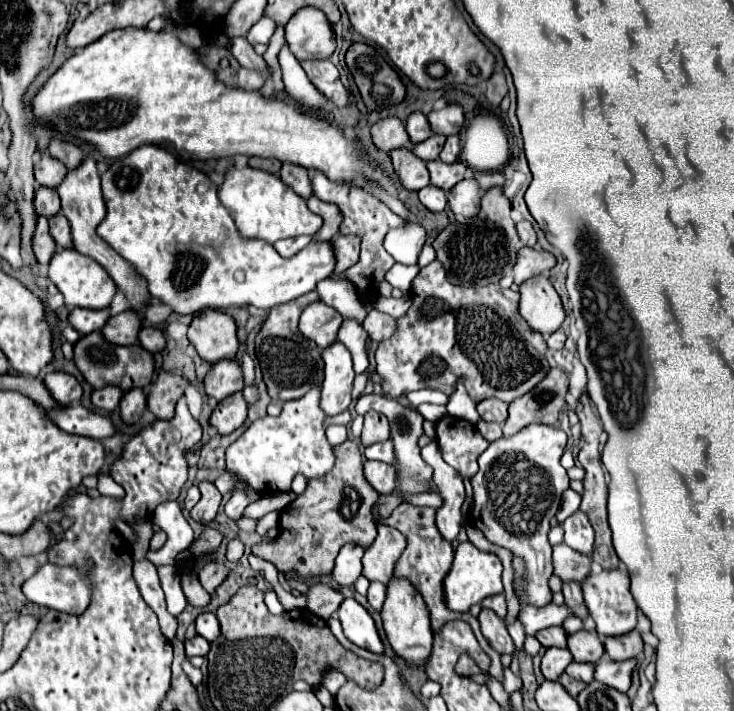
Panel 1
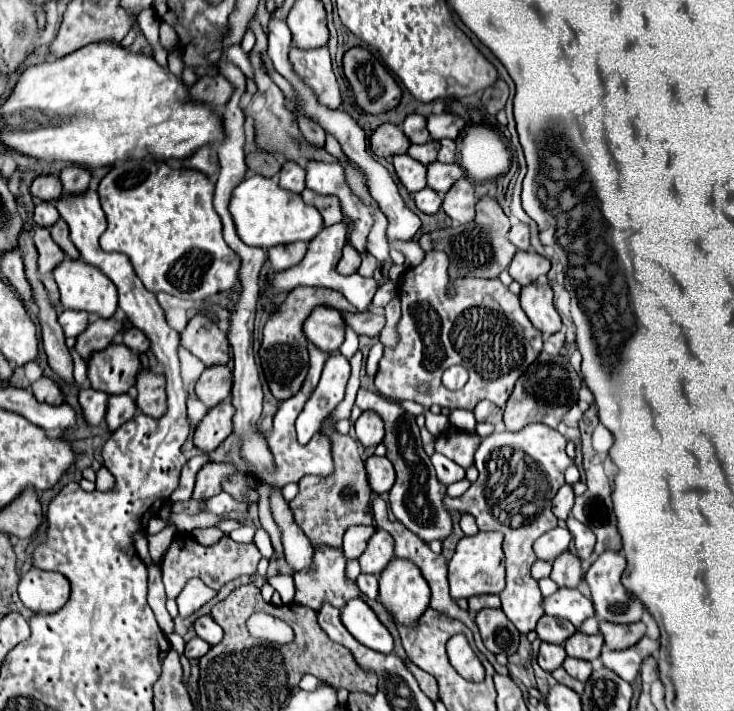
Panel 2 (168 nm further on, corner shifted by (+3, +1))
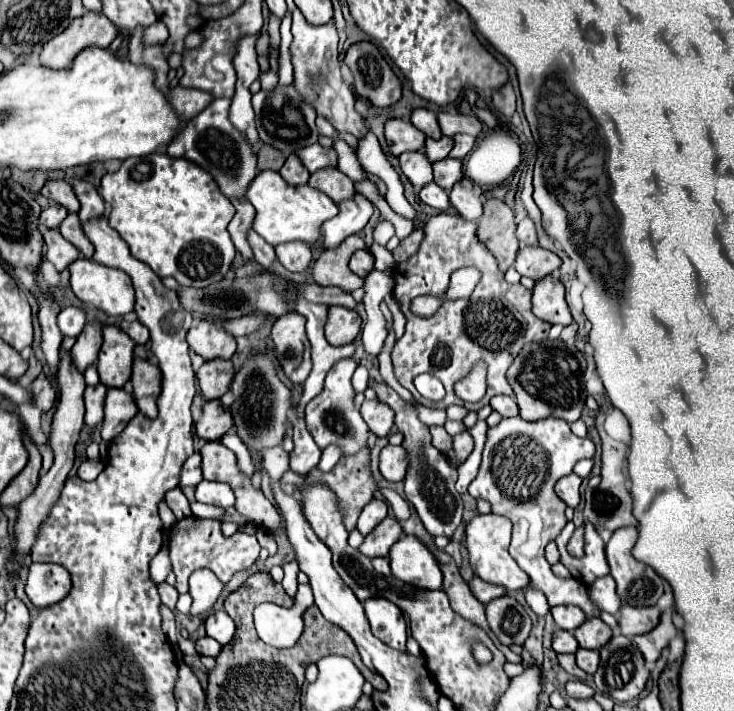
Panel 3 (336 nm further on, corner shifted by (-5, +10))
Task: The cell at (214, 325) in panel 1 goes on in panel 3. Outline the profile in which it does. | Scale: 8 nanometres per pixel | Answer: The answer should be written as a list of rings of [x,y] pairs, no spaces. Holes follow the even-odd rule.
[[[202,319],[188,329],[188,345],[206,361],[216,357],[232,359],[232,355],[236,353],[236,337],[212,319]]]

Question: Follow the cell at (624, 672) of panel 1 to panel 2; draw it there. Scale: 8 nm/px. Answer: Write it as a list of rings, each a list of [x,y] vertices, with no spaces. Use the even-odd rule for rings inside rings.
[[[644,636],[636,646],[630,646],[628,650],[610,650],[602,654],[602,662],[606,668],[614,670],[616,674],[620,674],[620,678],[624,678],[626,682],[632,682],[640,670],[640,664],[656,654],[660,648],[658,640],[652,640],[648,636]]]

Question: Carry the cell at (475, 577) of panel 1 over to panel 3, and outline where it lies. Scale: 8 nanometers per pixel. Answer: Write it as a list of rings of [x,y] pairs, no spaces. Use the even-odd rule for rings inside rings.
[[[488,513],[488,515],[476,515],[466,525],[466,549],[468,549],[468,561],[476,577],[480,577],[486,583],[502,585],[506,589],[522,589],[528,579],[524,577],[524,571],[516,565],[516,561],[508,553],[510,545],[510,531],[512,523],[506,517]]]

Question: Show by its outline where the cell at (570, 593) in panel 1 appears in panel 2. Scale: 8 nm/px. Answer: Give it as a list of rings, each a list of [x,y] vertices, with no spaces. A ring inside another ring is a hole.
[[[564,550],[556,560],[554,560],[554,568],[550,578],[558,584],[558,586],[566,586],[566,588],[576,588],[582,580],[582,566],[580,566],[580,558],[576,558],[576,554],[572,550]]]

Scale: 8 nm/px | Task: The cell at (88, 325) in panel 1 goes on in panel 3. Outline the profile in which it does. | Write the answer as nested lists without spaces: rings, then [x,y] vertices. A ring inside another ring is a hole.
[[[64,307],[58,315],[60,331],[68,337],[78,337],[86,325],[86,313],[78,307]]]

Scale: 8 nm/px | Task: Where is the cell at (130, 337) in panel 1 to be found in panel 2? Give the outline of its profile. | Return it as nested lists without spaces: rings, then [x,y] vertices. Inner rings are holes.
[[[98,318],[76,338],[74,348],[84,360],[88,360],[94,352],[100,352],[100,350],[104,350],[104,346],[112,344],[112,340],[120,332],[120,328],[122,328],[122,322],[118,322],[114,318],[110,318],[110,320]]]

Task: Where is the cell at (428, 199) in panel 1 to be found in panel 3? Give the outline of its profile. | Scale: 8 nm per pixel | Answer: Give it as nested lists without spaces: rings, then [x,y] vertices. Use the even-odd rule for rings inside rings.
[[[428,183],[426,187],[422,187],[420,201],[430,205],[430,207],[434,207],[434,209],[440,209],[440,211],[446,211],[450,207],[448,193],[442,187],[438,187],[436,183]]]

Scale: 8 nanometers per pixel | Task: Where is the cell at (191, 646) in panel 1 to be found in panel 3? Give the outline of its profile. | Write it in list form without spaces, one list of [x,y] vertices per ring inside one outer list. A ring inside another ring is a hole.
[[[200,637],[198,641],[196,641],[196,651],[200,653],[200,655],[210,655],[210,657],[216,657],[218,653],[220,653],[220,643],[218,641],[214,641],[212,637]]]

